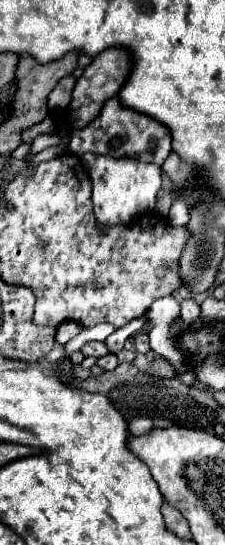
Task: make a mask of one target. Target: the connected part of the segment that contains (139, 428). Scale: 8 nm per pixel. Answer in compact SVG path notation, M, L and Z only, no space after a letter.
M137 417L137 419L129 421L131 435L147 435L147 433L151 433L151 429L153 429L153 421L149 417L145 417L145 419Z

